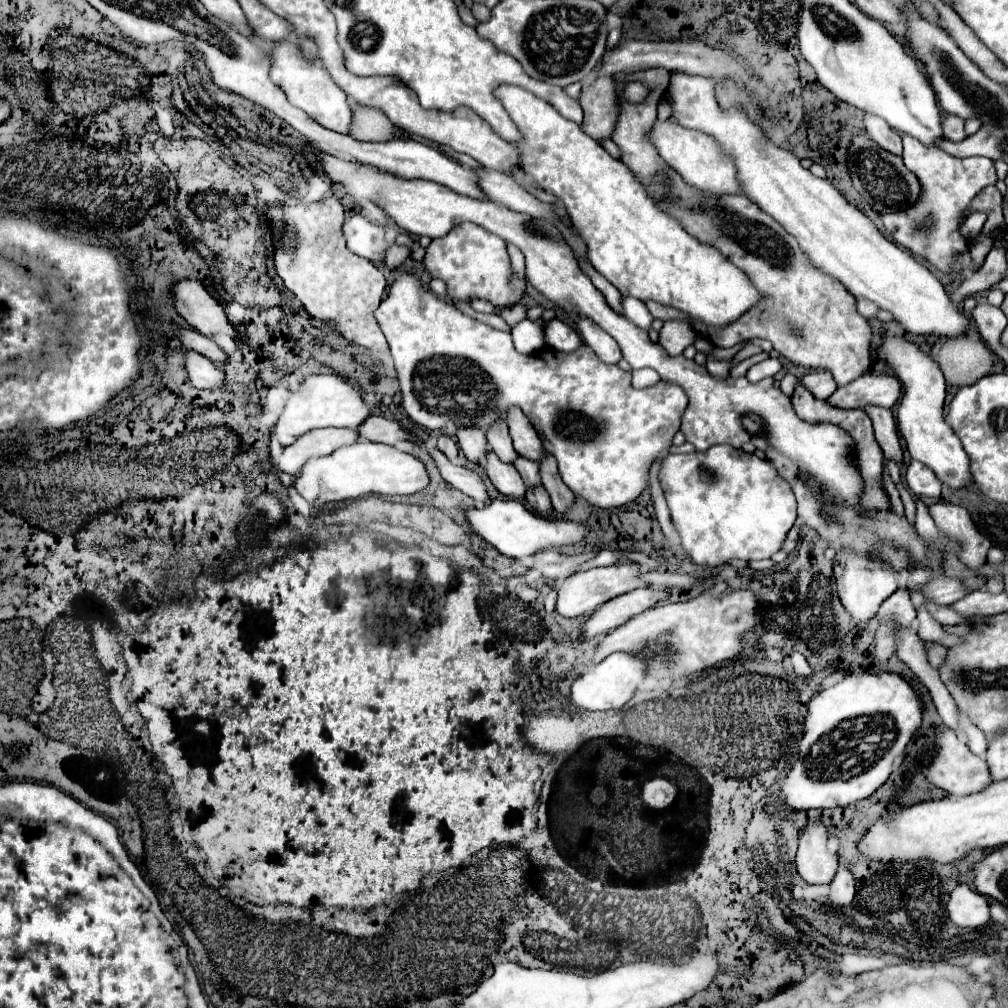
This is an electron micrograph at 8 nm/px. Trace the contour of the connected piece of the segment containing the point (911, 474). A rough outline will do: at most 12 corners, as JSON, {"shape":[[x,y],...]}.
{"shape":[[910,462],[906,482],[916,496],[938,498],[942,484],[926,464]]}

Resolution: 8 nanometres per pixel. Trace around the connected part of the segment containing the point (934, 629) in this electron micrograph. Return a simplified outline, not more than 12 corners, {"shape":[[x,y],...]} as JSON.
{"shape":[[912,592],[918,612],[918,636],[950,646],[950,636],[928,614],[924,598]]}

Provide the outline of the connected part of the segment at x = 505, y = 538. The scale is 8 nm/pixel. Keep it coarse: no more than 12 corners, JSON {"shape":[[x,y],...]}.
{"shape":[[518,500],[468,510],[480,538],[510,558],[578,544],[586,522],[550,520]]}

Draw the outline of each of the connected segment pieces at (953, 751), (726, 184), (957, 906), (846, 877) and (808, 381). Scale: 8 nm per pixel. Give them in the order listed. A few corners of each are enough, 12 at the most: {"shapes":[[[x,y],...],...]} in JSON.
{"shapes":[[[952,730],[938,734],[924,770],[952,796],[992,784],[988,764]],[[656,120],[658,154],[712,194],[740,194],[736,166],[704,132]],[[968,884],[948,900],[956,926],[978,928],[990,920],[988,900]],[[844,866],[830,882],[830,902],[846,906],[856,892],[856,880]],[[830,370],[810,372],[802,384],[820,400],[838,388]]]}

